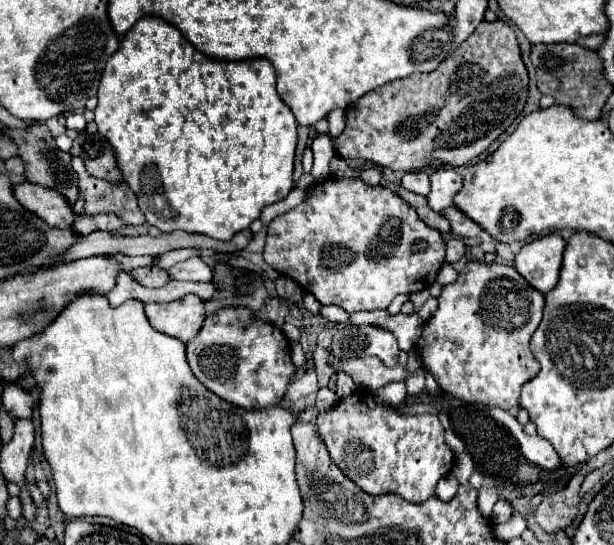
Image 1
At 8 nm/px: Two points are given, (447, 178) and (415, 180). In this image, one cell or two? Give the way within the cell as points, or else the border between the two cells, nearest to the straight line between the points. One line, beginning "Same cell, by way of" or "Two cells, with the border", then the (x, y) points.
Two cells, with the border (426, 196), (428, 195), (428, 193), (430, 193), (431, 189), (431, 181), (429, 175)

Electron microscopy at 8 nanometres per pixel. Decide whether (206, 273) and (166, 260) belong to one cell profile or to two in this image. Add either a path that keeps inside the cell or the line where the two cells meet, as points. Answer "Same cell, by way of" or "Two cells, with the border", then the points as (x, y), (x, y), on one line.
Two cells, with the border (168, 270), (170, 269), (170, 267), (176, 265), (176, 263), (181, 263), (186, 259), (190, 259), (190, 257), (195, 257), (198, 255)

